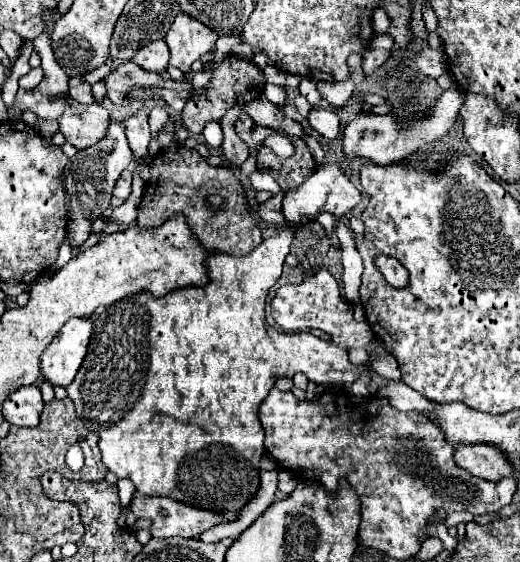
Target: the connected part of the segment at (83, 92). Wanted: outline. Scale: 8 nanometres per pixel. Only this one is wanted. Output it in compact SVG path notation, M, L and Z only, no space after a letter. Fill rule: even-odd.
M73 76L69 80L69 96L73 100L79 100L81 104L91 104L93 102L93 94L91 94L91 86L79 78L79 76Z

